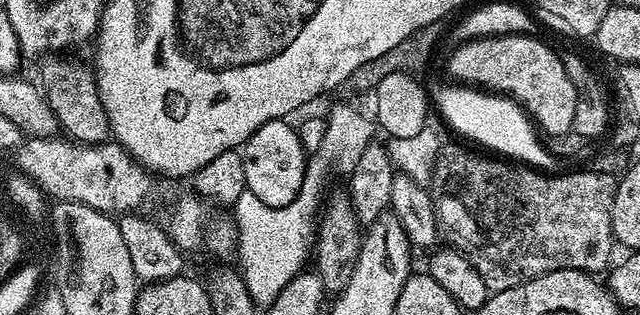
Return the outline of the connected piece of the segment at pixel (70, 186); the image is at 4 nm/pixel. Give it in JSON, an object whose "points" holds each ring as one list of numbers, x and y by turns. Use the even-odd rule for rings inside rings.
{"points":[[62,135,30,137,18,146,16,156,17,168,29,176,47,198,55,202,71,201,101,213,121,215,141,210,141,205,154,193,155,178,150,170,145,169,113,139,102,144,87,145,75,143]]}

